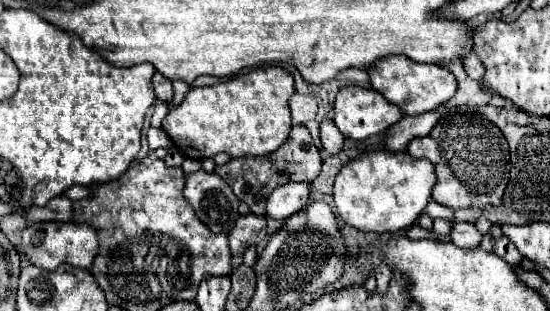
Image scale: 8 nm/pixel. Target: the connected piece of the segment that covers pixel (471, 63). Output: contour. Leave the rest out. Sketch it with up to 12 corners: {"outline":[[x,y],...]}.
{"outline":[[474,52],[462,58],[470,78],[482,80],[484,66]]}

